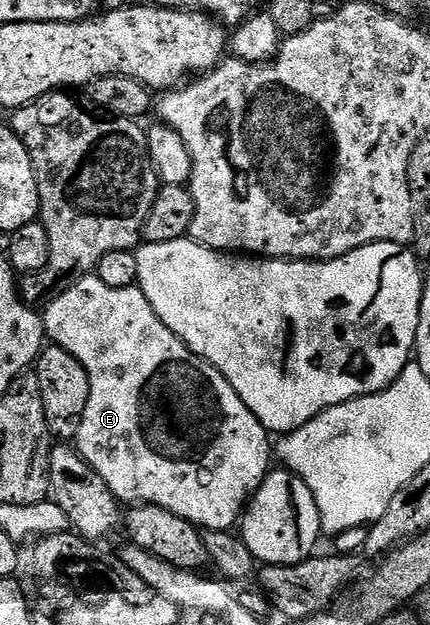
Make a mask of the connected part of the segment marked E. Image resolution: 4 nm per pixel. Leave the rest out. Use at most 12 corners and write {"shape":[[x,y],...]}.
{"shape":[[140,287],[44,305],[77,453],[125,506],[229,532],[271,434]]}

